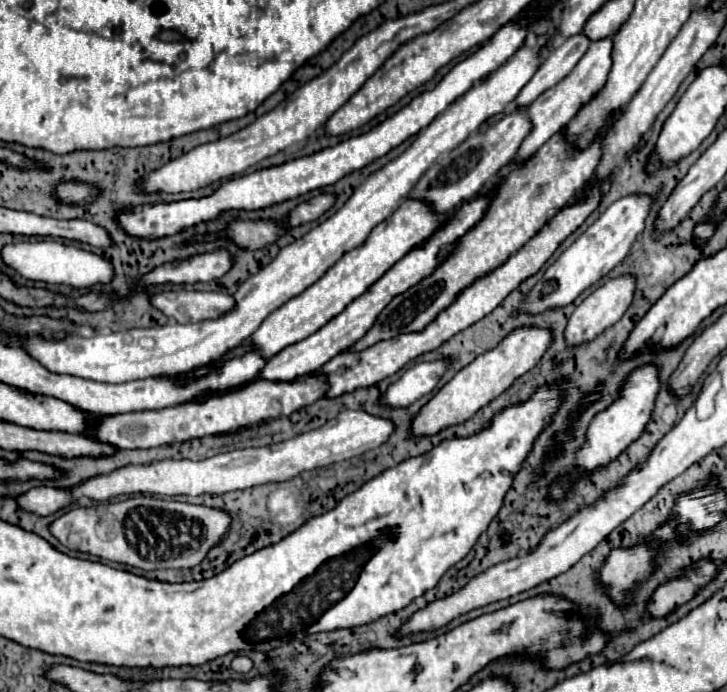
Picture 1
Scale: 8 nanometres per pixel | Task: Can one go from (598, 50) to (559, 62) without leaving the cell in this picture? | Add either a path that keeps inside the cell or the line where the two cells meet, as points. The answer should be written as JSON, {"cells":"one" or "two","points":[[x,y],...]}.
{"cells":"two","points":[[530,106],[539,95],[545,93],[547,89],[558,85],[573,71],[575,65],[579,63],[581,57],[587,52],[592,41]]}

